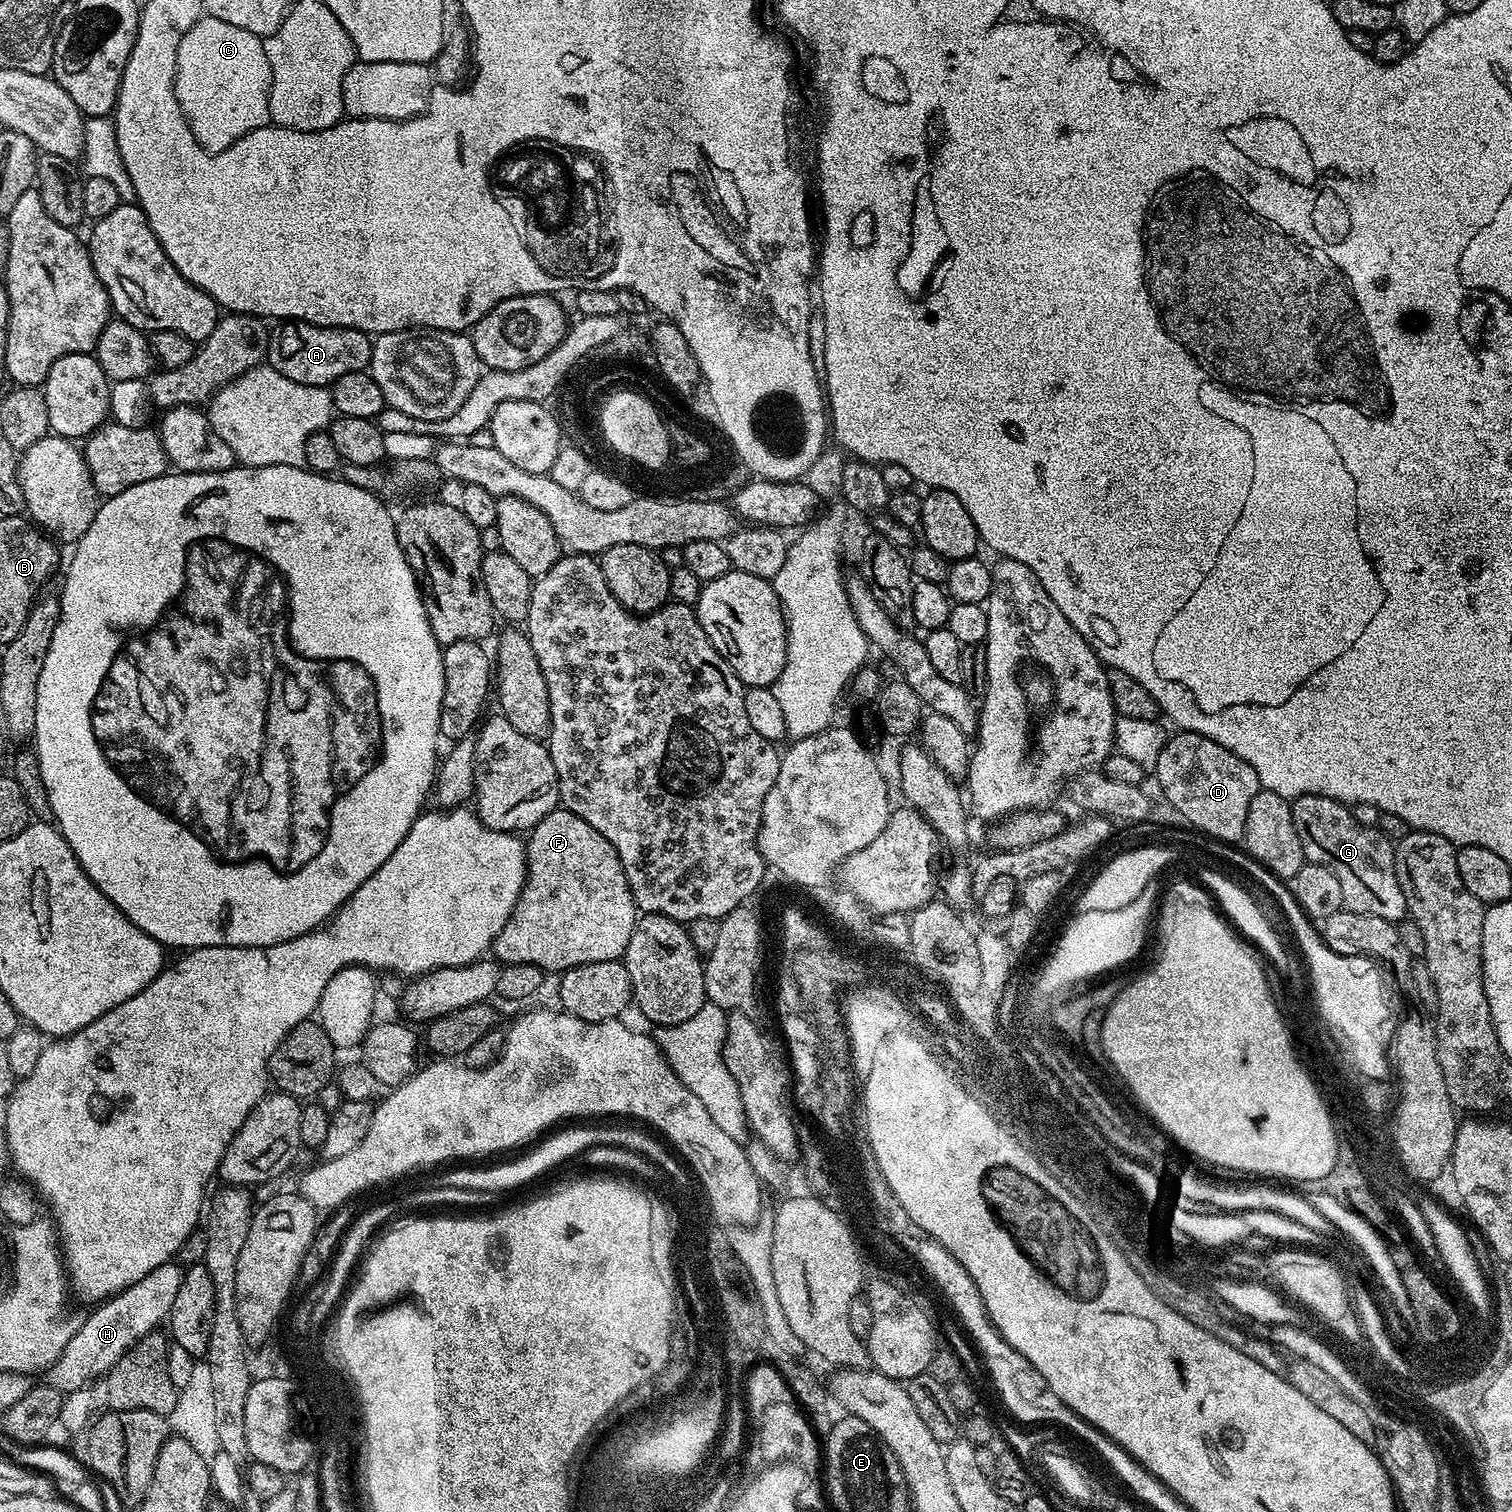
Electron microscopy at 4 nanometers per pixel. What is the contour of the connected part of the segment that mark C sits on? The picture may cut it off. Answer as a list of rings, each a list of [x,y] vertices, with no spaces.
[[[206,14],[179,43],[175,96],[196,140],[211,154],[222,153],[248,132],[269,125],[271,80],[263,39],[244,28]]]

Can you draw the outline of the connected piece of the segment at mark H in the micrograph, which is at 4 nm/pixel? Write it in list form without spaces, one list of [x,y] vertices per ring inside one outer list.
[[[171,1260],[155,1267],[133,1286],[97,1305],[97,1309],[82,1326],[73,1331],[62,1354],[44,1373],[44,1384],[63,1394],[69,1394],[89,1387],[90,1382],[96,1379],[103,1379],[115,1362],[120,1361],[129,1349],[167,1319],[183,1277],[184,1268]]]

